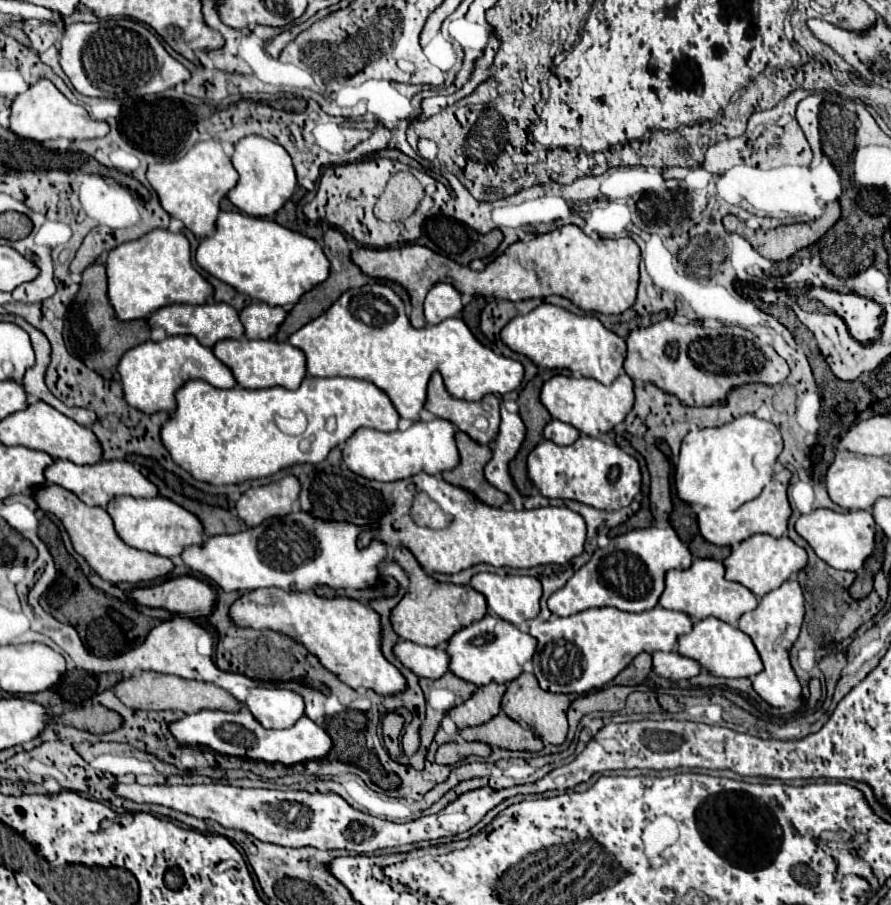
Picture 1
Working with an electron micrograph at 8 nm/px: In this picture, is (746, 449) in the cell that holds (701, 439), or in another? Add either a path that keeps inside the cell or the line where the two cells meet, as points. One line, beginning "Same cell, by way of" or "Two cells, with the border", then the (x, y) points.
Same cell, by way of (701, 447), (739, 440)

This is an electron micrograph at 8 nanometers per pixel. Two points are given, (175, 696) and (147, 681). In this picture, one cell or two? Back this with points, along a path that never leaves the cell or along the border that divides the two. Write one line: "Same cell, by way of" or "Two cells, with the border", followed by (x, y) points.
Same cell, by way of (160, 689)

